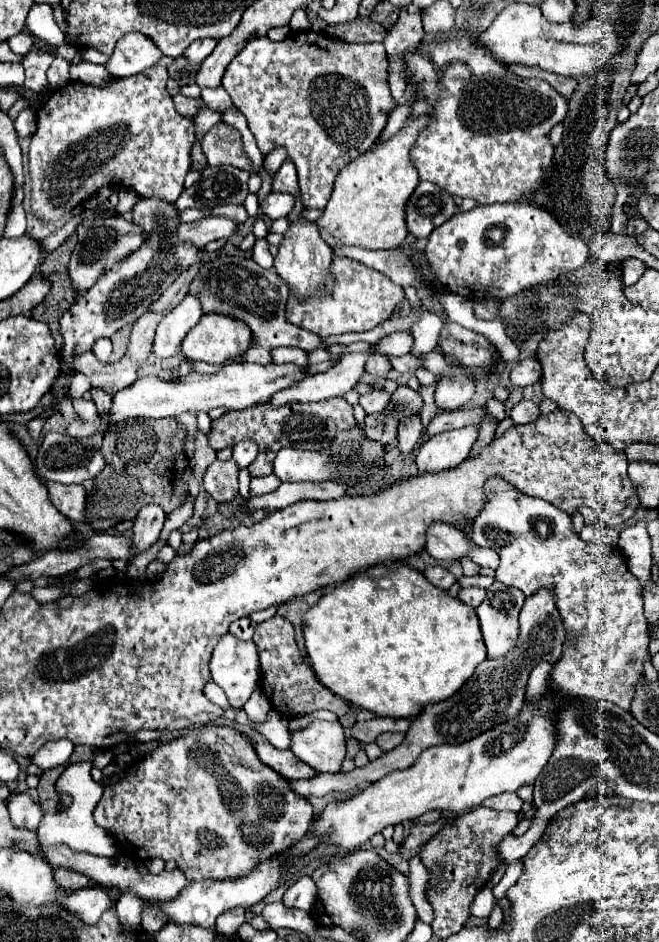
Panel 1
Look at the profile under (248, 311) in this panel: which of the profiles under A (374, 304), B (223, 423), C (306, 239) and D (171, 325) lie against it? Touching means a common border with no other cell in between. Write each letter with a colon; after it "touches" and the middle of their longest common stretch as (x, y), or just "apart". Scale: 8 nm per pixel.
A: touches (295, 324)
B: apart
C: touches (282, 279)
D: touches (199, 301)

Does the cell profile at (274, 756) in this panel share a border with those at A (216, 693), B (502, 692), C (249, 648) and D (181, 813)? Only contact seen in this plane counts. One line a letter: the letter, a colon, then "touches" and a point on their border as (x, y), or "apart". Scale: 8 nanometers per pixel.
A: apart
B: touches (302, 778)
C: apart
D: touches (266, 764)

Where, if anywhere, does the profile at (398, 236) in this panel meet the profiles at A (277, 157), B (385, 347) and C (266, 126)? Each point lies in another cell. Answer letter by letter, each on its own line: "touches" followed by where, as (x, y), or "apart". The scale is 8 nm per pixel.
A: apart
B: apart
C: touches (343, 168)

